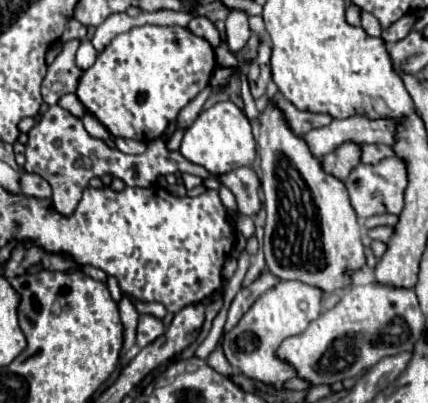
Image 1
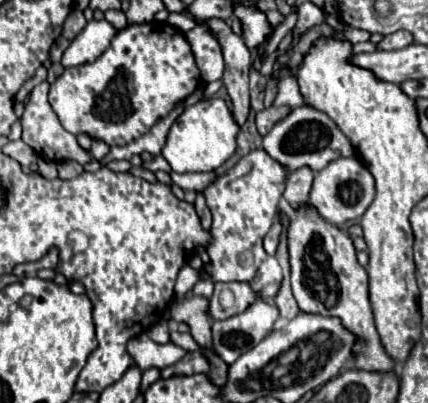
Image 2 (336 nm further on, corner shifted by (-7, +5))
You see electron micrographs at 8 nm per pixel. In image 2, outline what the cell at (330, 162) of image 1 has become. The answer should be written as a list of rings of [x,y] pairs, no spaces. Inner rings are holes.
[[[299,168],[299,172],[291,172],[287,176],[283,198],[291,204],[291,208],[301,208],[307,202],[311,180],[313,180],[313,172],[309,168]]]

